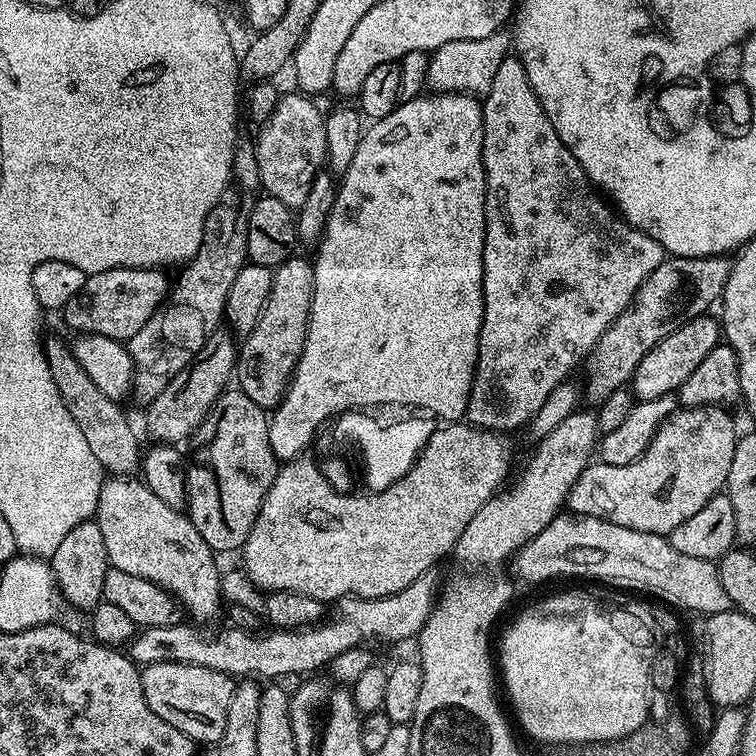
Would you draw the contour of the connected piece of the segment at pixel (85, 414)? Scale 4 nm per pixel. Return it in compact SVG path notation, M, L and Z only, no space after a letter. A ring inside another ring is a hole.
M48 335L43 337L43 342L54 386L58 386L58 394L62 394L66 410L70 410L70 418L78 422L78 430L82 430L94 458L98 458L105 473L127 477L139 473L142 468L142 447L136 441L136 432L132 429L127 414L120 409L121 405L98 390L98 386L79 365L67 343L64 345L58 337Z

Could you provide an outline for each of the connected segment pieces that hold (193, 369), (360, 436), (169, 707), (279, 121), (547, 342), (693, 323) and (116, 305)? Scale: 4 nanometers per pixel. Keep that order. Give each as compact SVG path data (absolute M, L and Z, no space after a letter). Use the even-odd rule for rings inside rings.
M216 330L209 335L200 347L199 359L172 377L166 390L158 393L147 405L148 432L153 436L153 441L175 445L180 442L176 440L184 440L187 436L189 439L195 433L208 417L213 402L229 387L234 376L237 351L238 344L231 331Z
M424 406L408 408L405 420L392 420L383 424L372 417L368 410L353 410L343 413L335 421L340 436L348 444L360 447L360 460L364 463L364 484L368 492L381 492L398 482L414 466L414 462L429 438L440 426L439 417Z
M154 662L143 665L140 684L144 688L146 706L170 726L182 730L201 745L215 745L226 730L226 714L230 714L230 700L234 698L237 681L227 672L210 670L197 664Z
M299 90L285 91L281 95L278 106L274 106L274 114L259 125L254 143L257 154L259 187L287 208L299 210L302 202L310 195L310 186L314 186L314 178L325 167L328 151L326 150L325 113L315 104L311 95Z
M515 54L505 56L502 66L494 73L494 82L490 82L490 91L482 100L484 110L484 137L482 138L482 162L484 163L484 177L486 190L484 191L484 317L482 330L478 338L478 358L476 359L476 373L472 383L472 397L468 399L467 423L474 428L483 428L497 434L509 434L515 428L520 428L535 420L536 415L549 394L563 381L573 375L576 363L583 361L592 348L606 334L606 330L632 304L636 291L648 275L666 258L664 247L645 232L638 231L634 225L628 223L623 216L617 214L607 203L599 200L597 189L570 150L558 138L558 130L554 130L550 118L546 118L546 110L542 110L542 102L538 102L538 94L530 86L526 78L526 70L522 66L520 57Z
M705 314L689 318L681 328L674 330L674 334L662 338L662 342L658 342L658 346L654 346L654 350L642 358L642 362L638 362L630 381L630 391L637 401L662 398L662 394L667 392L675 393L682 382L694 374L698 362L702 362L702 358L706 358L706 354L710 354L710 350L721 343L720 321L713 317L711 320L710 317L711 315Z
M115 268L93 272L85 279L80 292L64 304L62 309L64 320L76 334L105 335L106 338L127 342L169 299L170 278L168 282L168 274L167 271L158 268Z

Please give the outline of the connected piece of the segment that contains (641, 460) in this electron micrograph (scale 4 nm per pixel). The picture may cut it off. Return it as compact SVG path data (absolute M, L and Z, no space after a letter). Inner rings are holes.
M720 406L681 407L664 421L648 449L634 463L627 464L624 470L618 472L622 484L624 478L628 478L628 484L634 484L636 490L650 490L660 494L654 510L650 508L654 514L654 520L648 522L648 528L652 528L650 534L668 536L675 528L682 526L686 518L698 514L698 510L702 510L710 498L725 491L738 431L724 412L727 411Z

